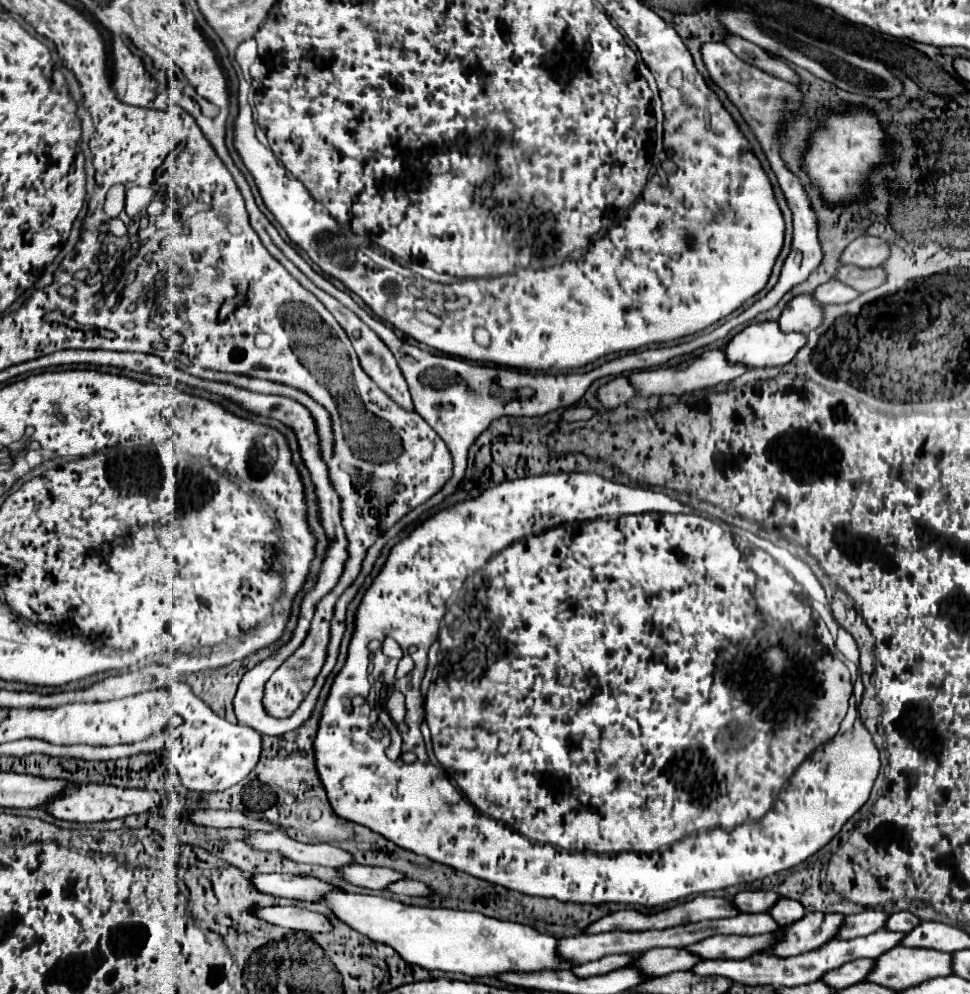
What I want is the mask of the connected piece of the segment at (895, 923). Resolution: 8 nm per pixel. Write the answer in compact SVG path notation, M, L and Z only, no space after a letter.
M900 911L900 913L892 913L888 919L888 927L890 931L900 931L900 933L910 933L916 925L920 925L922 919L910 911Z

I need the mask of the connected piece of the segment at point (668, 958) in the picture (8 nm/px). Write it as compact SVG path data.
M650 949L648 953L640 955L634 967L642 969L652 977L660 977L674 971L690 971L700 961L700 955L690 953L686 949Z

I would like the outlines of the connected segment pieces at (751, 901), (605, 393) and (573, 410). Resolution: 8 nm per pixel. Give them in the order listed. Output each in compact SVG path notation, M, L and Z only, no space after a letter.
M740 891L734 897L734 905L742 913L766 913L776 905L778 899L780 895L774 891Z
M616 377L598 389L598 399L608 409L616 409L618 405L628 403L632 397L636 397L636 389L628 377Z
M570 407L564 411L562 419L566 419L566 421L588 421L594 415L596 415L596 411L590 407Z

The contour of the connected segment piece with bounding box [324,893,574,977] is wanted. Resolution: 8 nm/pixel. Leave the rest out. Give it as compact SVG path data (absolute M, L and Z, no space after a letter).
M332 893L324 901L334 915L358 933L376 943L390 945L406 963L428 971L466 973L470 977L498 977L502 973L538 973L538 971L572 971L574 965L564 959L552 935L538 933L512 921L498 921L482 913L458 909L412 907L394 899L362 893Z

